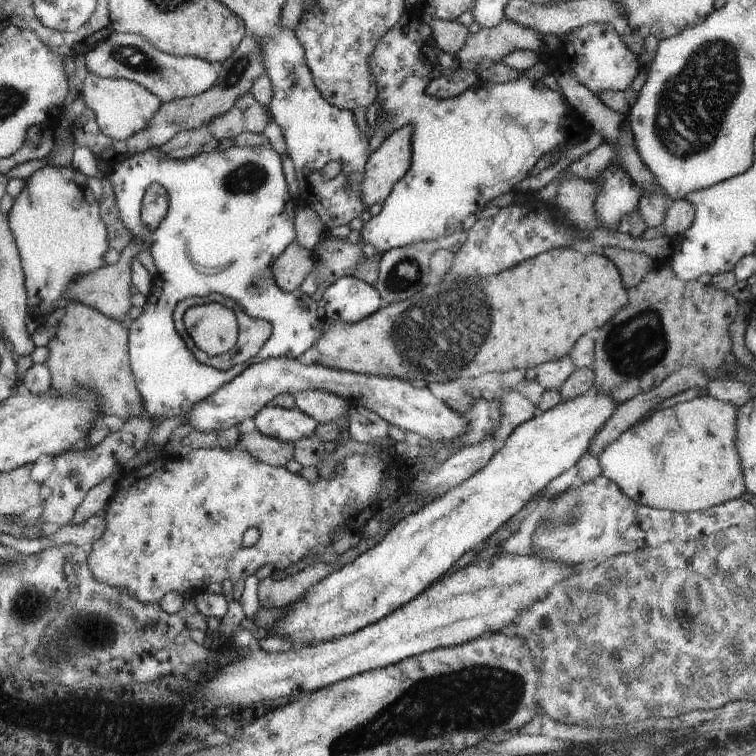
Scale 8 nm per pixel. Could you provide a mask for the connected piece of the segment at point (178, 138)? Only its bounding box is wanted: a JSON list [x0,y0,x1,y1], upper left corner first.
[156,129,220,160]

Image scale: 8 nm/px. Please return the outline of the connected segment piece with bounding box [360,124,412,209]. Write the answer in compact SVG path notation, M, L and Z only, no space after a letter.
M408 124L387 136L380 148L369 156L360 184L360 200L367 209L382 204L394 184L408 172L412 162L411 140L412 128Z

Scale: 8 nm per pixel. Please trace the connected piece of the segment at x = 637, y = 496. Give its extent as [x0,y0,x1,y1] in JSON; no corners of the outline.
[598,395,746,513]

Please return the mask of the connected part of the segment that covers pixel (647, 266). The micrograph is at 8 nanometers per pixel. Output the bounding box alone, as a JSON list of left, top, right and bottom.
[601,247,657,290]

